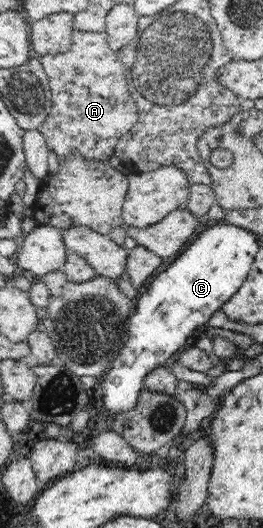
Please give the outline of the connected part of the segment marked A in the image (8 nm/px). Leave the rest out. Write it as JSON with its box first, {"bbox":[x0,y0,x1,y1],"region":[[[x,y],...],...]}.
{"bbox":[38,31,138,163],"region":[[[75,31],[72,36],[72,44],[68,52],[38,57],[49,78],[52,101],[50,114],[46,116],[39,132],[45,138],[49,150],[55,152],[59,163],[65,161],[74,151],[80,153],[86,160],[115,163],[112,156],[114,156],[116,143],[137,124],[138,107],[128,94],[124,66],[110,49],[107,33]]]}

